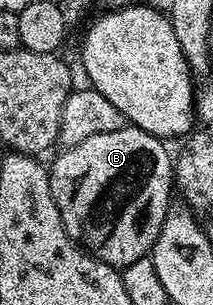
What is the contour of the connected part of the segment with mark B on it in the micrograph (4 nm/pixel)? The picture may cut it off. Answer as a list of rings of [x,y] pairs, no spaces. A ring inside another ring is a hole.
[[[125,124],[114,132],[95,134],[86,140],[82,140],[82,144],[69,146],[59,151],[61,154],[53,160],[52,166],[50,162],[50,169],[48,170],[50,192],[52,193],[52,199],[56,201],[58,212],[62,216],[62,224],[66,228],[66,232],[72,237],[72,241],[75,242],[77,246],[83,248],[87,253],[91,254],[92,257],[99,258],[100,261],[106,263],[106,265],[115,266],[117,268],[129,266],[130,264],[134,264],[134,260],[147,258],[151,255],[152,246],[158,240],[160,229],[164,223],[164,218],[170,212],[168,197],[170,197],[171,194],[174,194],[174,158],[171,153],[168,155],[168,150],[164,146],[167,145],[150,132],[140,130],[137,126],[131,124]]]

